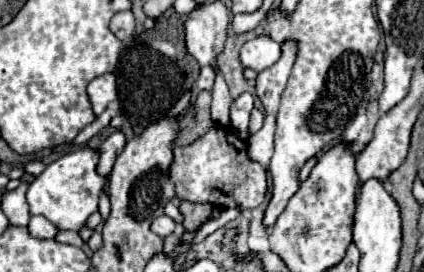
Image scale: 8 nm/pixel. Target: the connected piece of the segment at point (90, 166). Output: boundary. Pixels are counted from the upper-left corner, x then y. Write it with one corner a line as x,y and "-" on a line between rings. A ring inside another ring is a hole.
87,146
51,162
27,190
27,202
31,214
45,216
59,230
81,230
87,218
93,212
97,212
99,196
101,192
105,192
107,178
99,176
97,164
99,164
99,150

